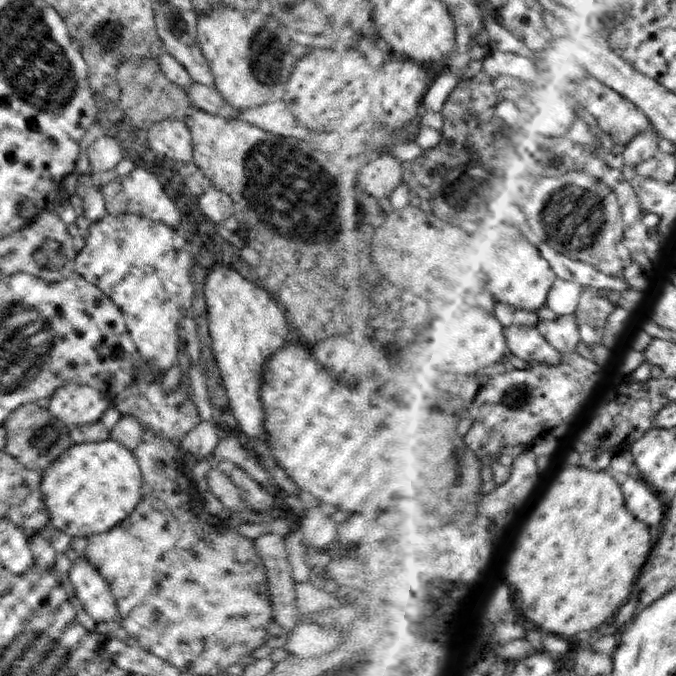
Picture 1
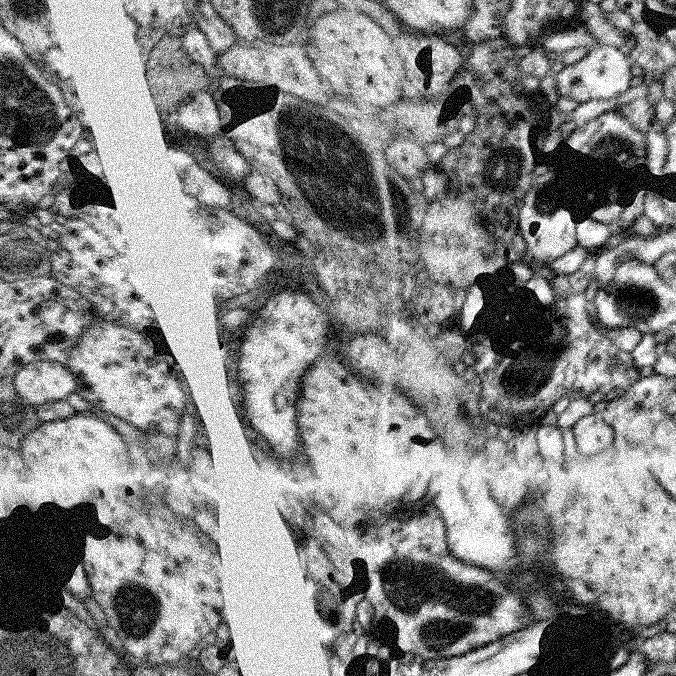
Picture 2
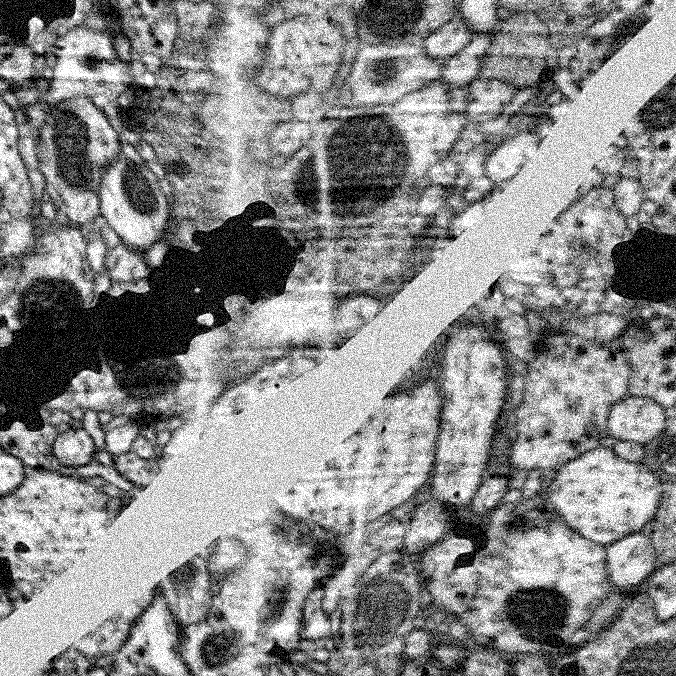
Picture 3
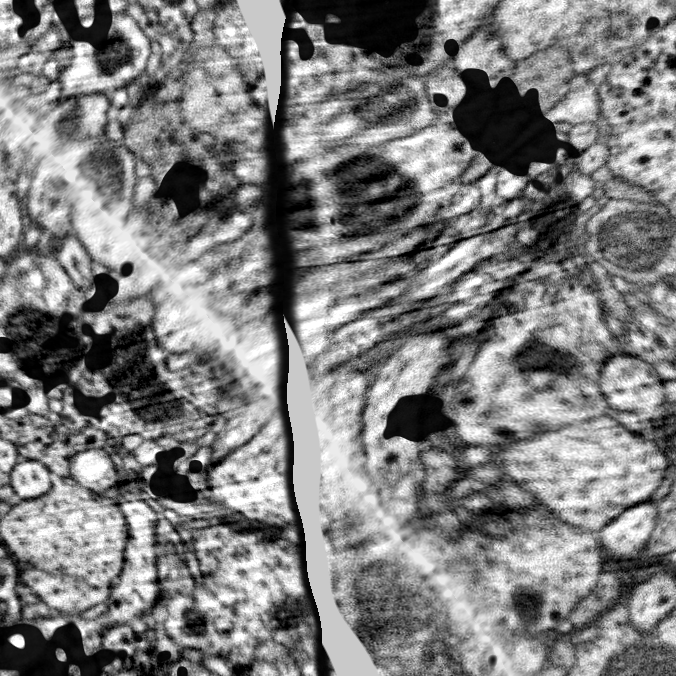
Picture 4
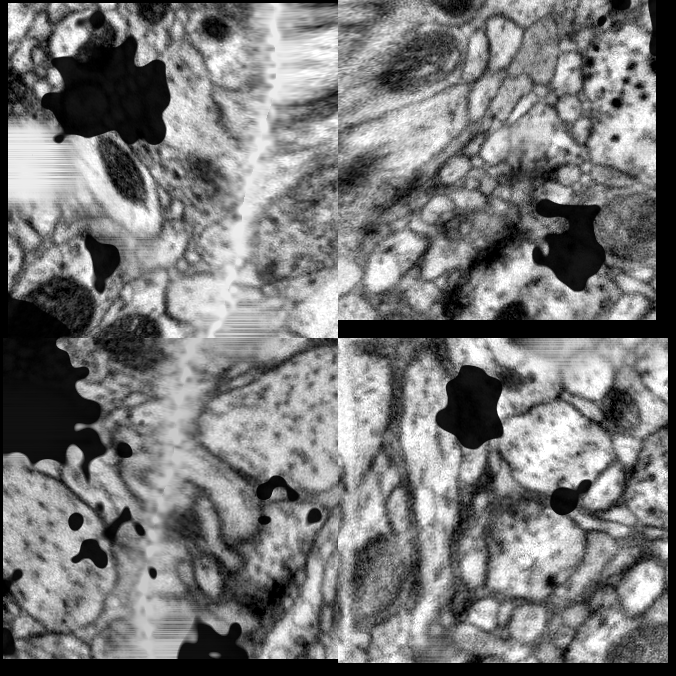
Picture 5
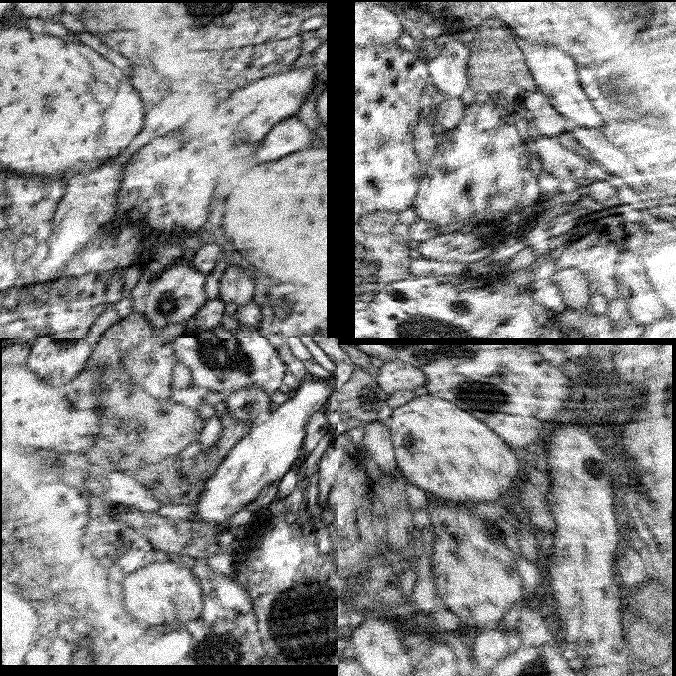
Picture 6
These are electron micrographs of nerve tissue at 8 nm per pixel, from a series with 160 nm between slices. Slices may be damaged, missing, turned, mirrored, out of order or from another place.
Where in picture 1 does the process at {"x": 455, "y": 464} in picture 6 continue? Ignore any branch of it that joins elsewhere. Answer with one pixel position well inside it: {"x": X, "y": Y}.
{"x": 87, "y": 487}

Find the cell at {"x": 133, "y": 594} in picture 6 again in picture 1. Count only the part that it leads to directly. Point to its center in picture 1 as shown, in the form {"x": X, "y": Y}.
{"x": 458, "y": 346}

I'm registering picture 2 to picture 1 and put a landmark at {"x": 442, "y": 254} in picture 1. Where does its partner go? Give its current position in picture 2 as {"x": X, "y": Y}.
{"x": 463, "y": 253}

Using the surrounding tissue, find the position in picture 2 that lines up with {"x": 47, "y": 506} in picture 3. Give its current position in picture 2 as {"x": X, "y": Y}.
{"x": 628, "y": 497}

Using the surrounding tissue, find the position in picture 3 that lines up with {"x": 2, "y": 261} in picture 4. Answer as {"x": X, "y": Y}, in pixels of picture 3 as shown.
{"x": 20, "y": 219}

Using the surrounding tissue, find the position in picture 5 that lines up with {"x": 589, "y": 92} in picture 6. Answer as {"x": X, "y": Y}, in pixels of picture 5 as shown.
{"x": 471, "y": 66}

